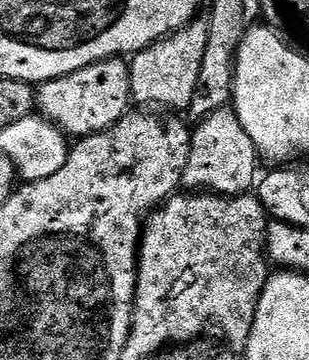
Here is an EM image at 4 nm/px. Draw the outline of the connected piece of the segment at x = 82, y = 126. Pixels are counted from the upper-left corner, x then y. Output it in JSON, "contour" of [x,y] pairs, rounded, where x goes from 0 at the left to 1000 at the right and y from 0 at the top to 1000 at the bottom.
{"contour":[[[395,161],[330,164],[301,181],[275,181],[275,192],[123,233],[113,256],[123,317],[220,381],[311,375],[353,358],[414,317],[421,297],[411,294],[427,286],[424,192]]]}

